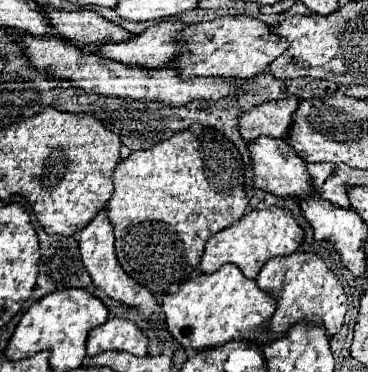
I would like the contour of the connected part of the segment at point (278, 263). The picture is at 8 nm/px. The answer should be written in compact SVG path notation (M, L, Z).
M295 251L287 257L273 257L259 271L257 285L273 293L277 299L277 311L271 317L271 327L275 333L285 333L285 329L305 319L325 325L329 335L335 335L343 325L343 317L347 313L347 295L343 293L343 285L337 275L317 253Z

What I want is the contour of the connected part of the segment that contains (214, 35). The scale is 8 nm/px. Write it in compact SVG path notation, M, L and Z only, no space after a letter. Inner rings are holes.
M247 15L217 17L207 23L189 25L183 29L183 41L187 47L179 53L175 67L181 69L183 79L189 77L229 77L229 79L251 79L263 73L273 59L287 49L287 39L277 37L269 25Z

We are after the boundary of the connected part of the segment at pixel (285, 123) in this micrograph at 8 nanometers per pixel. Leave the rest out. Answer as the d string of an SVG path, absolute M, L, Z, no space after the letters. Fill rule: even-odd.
M295 95L281 101L267 101L263 105L253 107L251 111L239 117L241 137L247 143L255 141L261 135L273 139L287 139L293 125L293 113L297 107L299 107L299 97Z

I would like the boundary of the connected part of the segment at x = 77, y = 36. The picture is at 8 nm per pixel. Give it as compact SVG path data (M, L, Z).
M43 7L49 23L55 27L57 35L75 41L79 45L105 45L129 41L133 35L123 27L99 17L95 11L81 9L73 13L63 13L51 7Z

